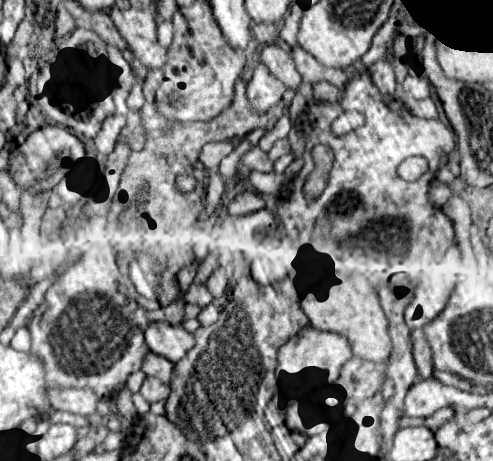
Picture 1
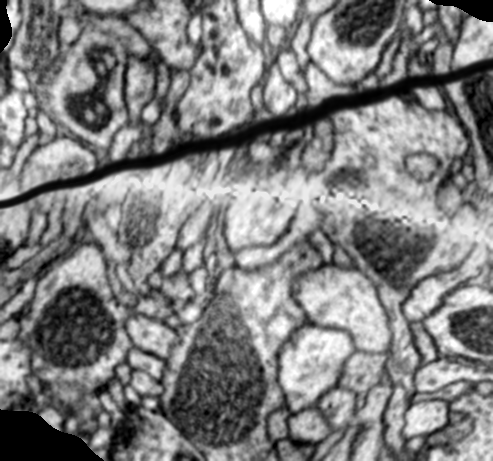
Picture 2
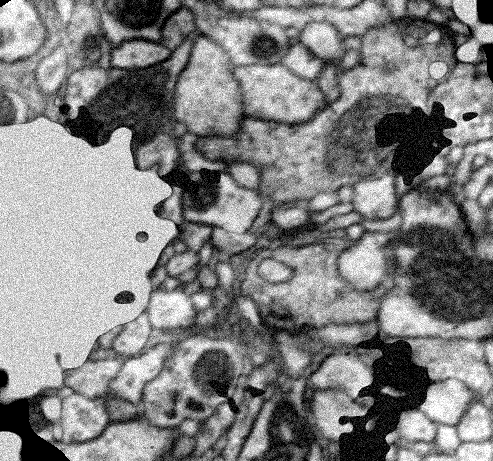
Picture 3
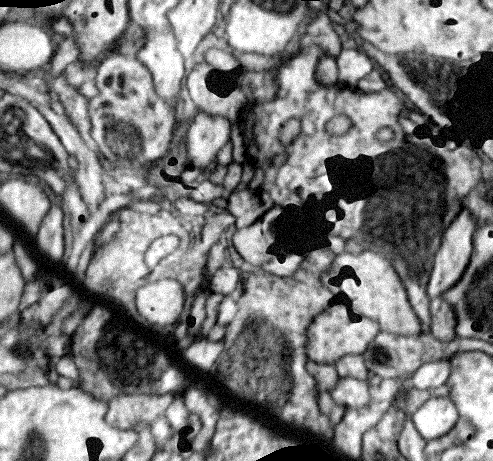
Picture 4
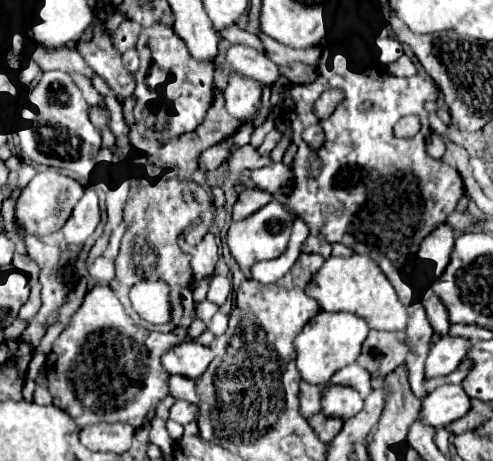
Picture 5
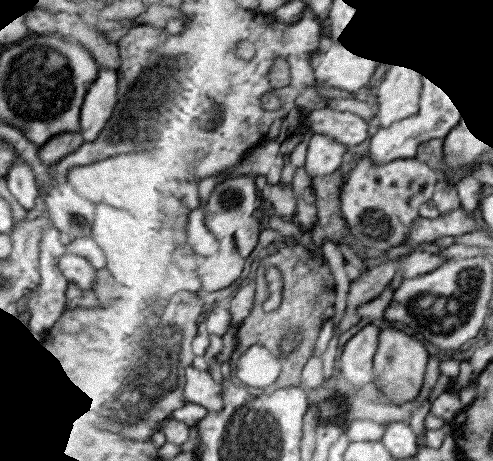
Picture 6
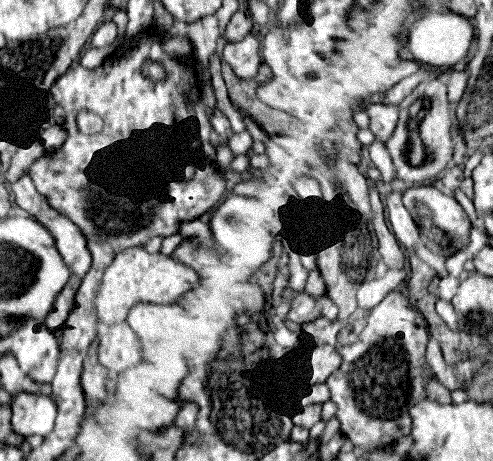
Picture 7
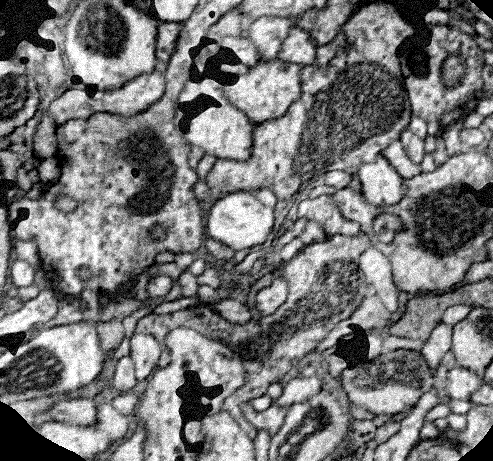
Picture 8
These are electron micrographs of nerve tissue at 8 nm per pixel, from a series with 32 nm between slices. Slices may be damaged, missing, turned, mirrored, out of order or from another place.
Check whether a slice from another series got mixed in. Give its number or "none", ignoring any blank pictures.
none

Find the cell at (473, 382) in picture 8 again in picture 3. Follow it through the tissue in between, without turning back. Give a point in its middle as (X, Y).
(414, 425)

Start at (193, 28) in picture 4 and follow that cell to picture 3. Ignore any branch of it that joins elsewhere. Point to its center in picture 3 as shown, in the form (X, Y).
(91, 377)

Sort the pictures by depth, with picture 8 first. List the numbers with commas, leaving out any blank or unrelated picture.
8, 7, 2, 1, 5, 6, 4, 3

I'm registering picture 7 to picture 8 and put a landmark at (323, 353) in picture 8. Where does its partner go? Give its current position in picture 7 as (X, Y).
(378, 194)

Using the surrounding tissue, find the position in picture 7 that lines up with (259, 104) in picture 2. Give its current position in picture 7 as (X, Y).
(262, 83)

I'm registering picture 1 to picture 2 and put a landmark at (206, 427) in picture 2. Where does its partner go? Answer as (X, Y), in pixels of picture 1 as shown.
(205, 423)

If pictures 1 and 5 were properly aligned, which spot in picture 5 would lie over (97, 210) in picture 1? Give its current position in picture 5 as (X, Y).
(107, 241)

